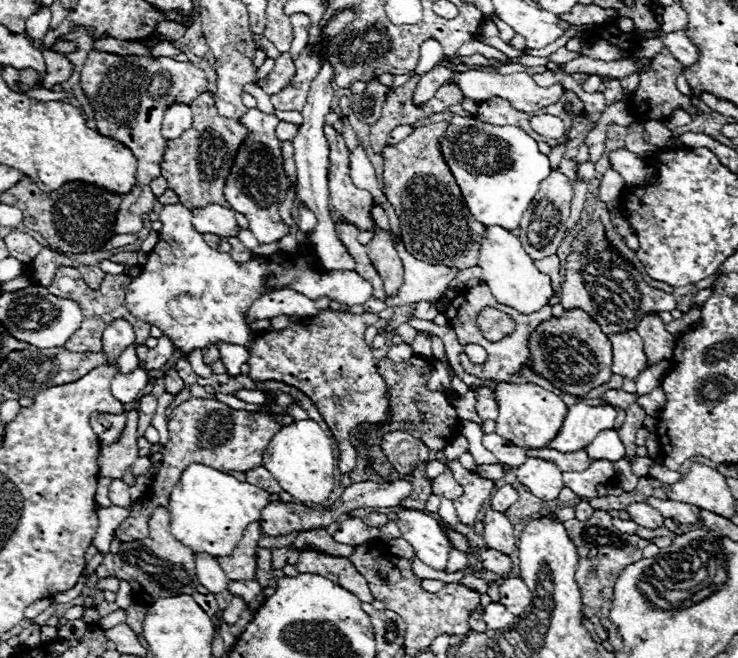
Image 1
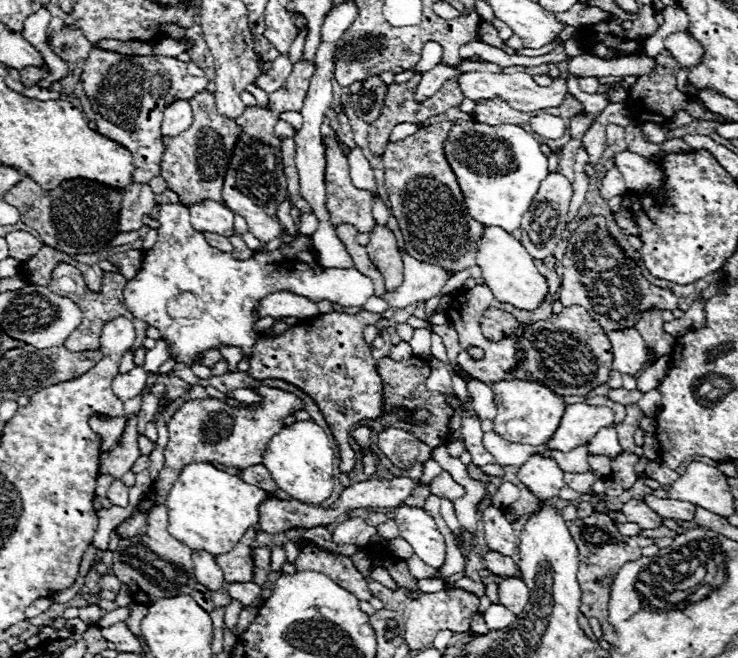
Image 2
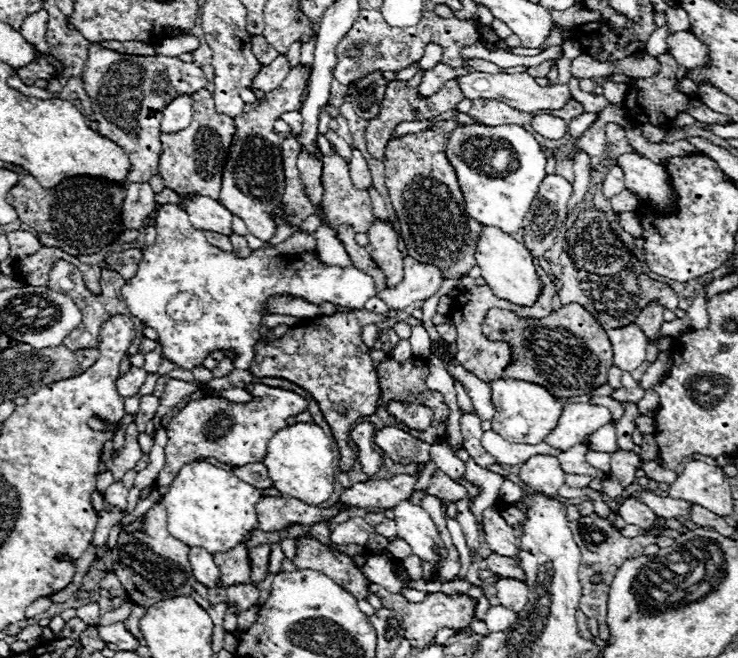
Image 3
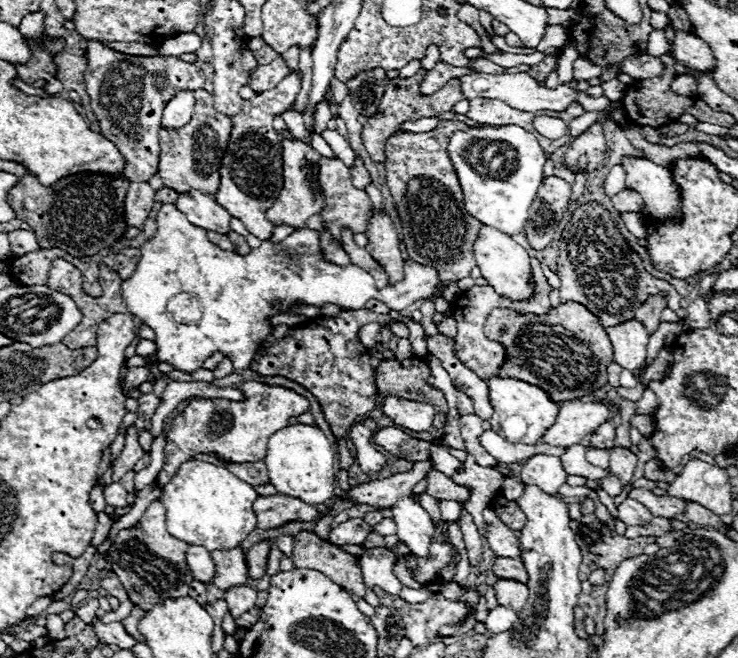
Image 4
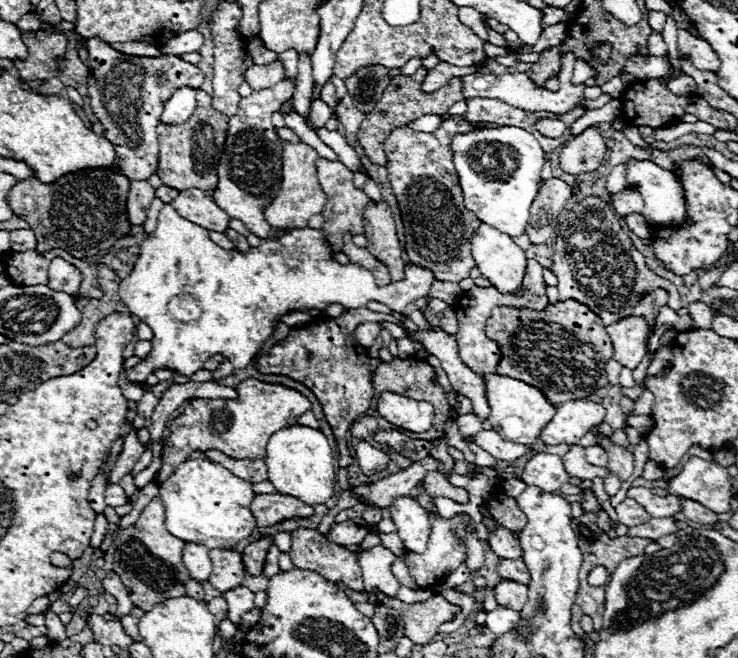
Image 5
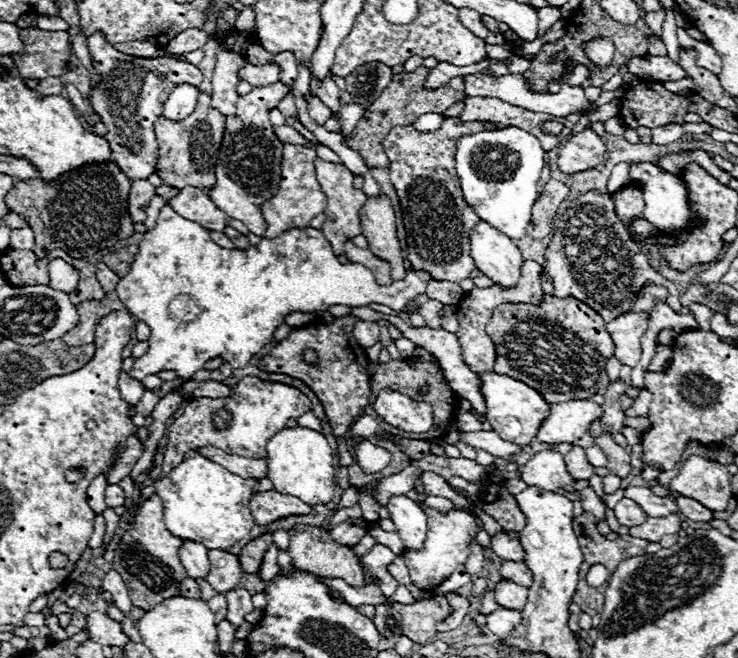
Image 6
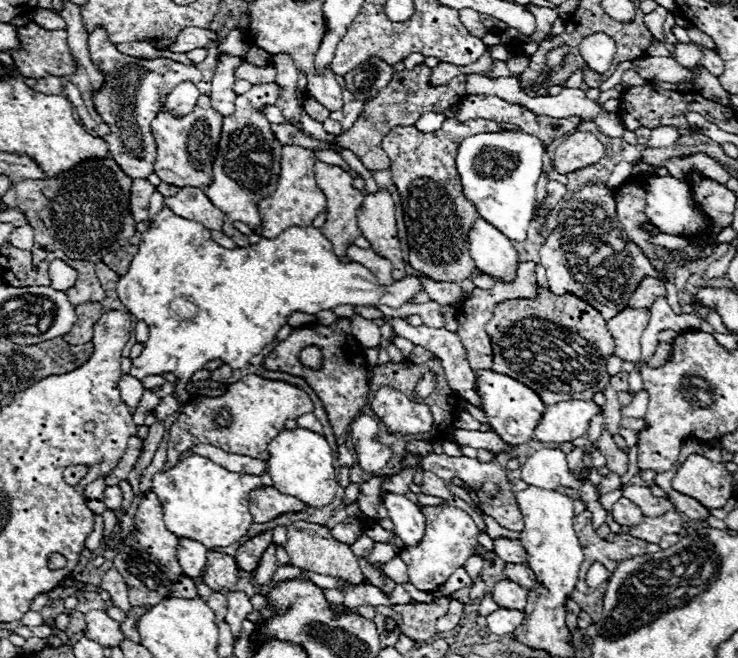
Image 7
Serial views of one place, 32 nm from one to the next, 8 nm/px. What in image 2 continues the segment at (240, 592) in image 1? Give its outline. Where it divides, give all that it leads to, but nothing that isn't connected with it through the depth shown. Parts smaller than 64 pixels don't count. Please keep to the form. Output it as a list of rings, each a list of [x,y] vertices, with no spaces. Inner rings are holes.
[[[234,582],[234,584],[228,584],[226,590],[228,590],[228,594],[232,598],[240,600],[248,608],[258,598],[258,594],[260,594],[262,588],[256,582]]]

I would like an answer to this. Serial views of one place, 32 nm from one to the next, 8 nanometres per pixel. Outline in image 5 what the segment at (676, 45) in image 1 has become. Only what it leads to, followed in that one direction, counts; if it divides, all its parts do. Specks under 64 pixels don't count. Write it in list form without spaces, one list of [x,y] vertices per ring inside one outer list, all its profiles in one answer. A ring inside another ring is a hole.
[[[678,30],[678,56],[690,58],[692,66],[698,70],[718,70],[718,60],[712,48],[702,38],[696,38],[686,30]]]

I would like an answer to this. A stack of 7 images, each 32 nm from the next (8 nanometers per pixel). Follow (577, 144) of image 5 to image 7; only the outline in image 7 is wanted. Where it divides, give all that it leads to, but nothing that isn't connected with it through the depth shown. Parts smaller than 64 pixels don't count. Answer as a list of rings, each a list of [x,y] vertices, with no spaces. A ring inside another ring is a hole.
[[[576,132],[568,136],[556,150],[554,164],[558,164],[560,174],[570,174],[592,166],[604,158],[602,142],[590,132]]]

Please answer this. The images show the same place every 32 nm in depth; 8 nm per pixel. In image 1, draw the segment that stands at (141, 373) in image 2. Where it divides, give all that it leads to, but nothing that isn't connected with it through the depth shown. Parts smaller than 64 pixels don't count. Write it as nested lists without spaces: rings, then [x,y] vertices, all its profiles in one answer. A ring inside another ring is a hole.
[[[134,370],[130,374],[116,374],[112,380],[112,396],[124,406],[128,402],[132,402],[138,394],[138,390],[142,390],[146,386],[146,372],[142,370]]]

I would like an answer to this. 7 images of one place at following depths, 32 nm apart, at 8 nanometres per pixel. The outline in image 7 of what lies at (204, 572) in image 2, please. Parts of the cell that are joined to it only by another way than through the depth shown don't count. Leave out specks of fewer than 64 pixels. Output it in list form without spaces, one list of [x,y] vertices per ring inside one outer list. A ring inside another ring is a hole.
[[[180,538],[180,546],[178,546],[178,562],[182,564],[182,570],[186,576],[190,578],[198,578],[202,576],[208,560],[206,560],[206,552],[208,548],[204,544],[198,544],[196,540],[188,540],[188,538]]]

